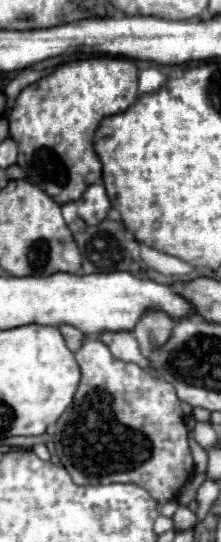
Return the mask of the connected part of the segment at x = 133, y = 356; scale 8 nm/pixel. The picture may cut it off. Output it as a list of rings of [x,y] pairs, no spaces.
[[[102,332],[98,336],[98,340],[110,348],[114,358],[124,360],[124,362],[134,362],[134,364],[150,370],[148,360],[142,356],[136,340],[128,332]]]

